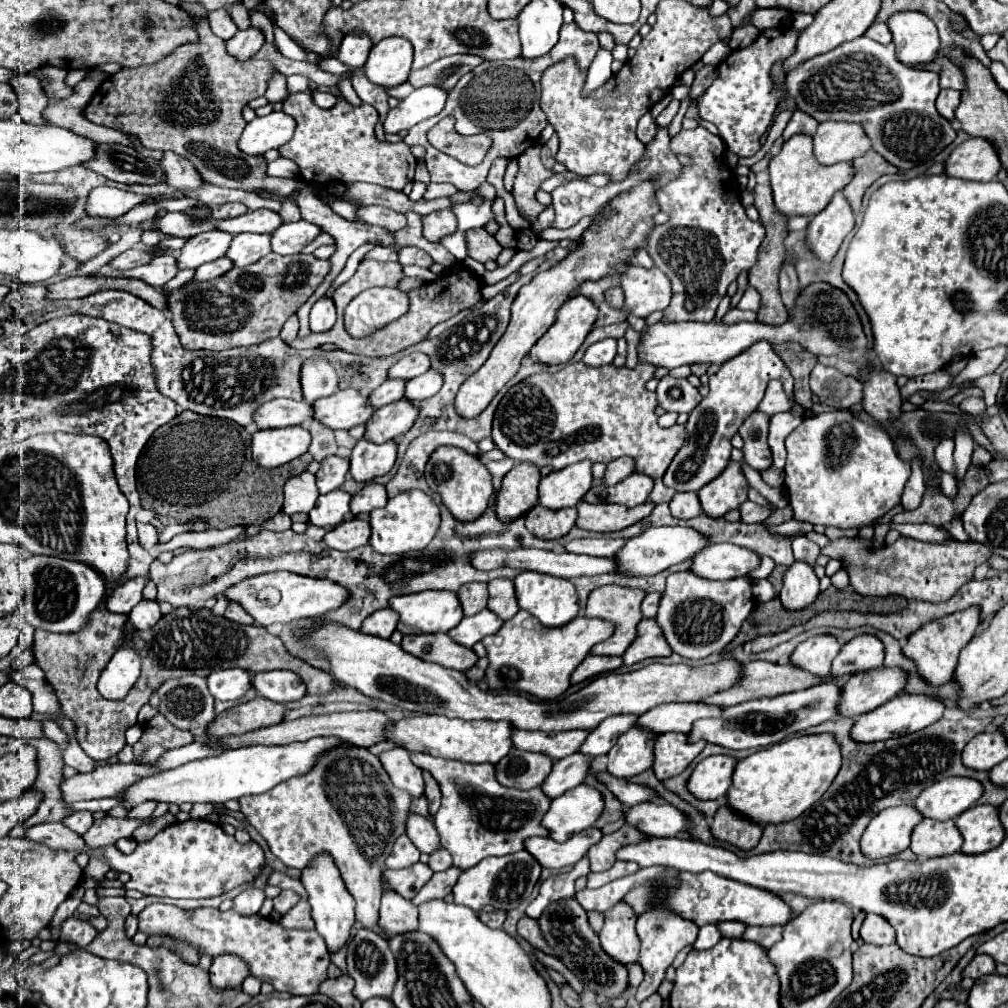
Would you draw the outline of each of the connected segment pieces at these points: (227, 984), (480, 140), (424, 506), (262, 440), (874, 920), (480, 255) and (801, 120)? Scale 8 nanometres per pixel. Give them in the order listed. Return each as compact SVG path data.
M218 955L218 959L212 961L210 981L216 989L240 989L246 977L246 963L242 963L242 959L234 959L234 955Z
M444 117L438 125L434 125L428 131L428 141L436 149L456 157L458 161L462 161L466 165L478 165L490 147L490 139L486 135L456 133L454 117Z
M418 489L404 491L388 499L386 507L370 511L370 527L372 527L370 547L382 555L402 555L408 551L420 551L432 541L438 525L440 525L440 513L436 503Z
M300 427L260 429L252 435L252 459L266 469L280 467L308 451L310 433Z
M868 913L864 923L862 923L860 937L872 945L890 945L896 941L896 931L888 923L888 919L884 919L882 915Z
M482 227L466 231L464 239L466 239L468 255L480 263L486 263L488 259L496 259L498 253L502 251L502 245L498 245L498 241Z
M794 111L794 115L792 115L792 119L788 121L782 137L784 137L784 139L790 139L792 135L798 135L798 133L814 135L816 127L818 127L816 119L812 119L810 115L806 115L806 113L802 113L802 111Z

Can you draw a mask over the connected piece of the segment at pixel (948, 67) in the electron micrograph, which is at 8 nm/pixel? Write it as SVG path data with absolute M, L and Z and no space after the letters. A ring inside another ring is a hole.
M938 53L934 57L934 63L940 65L940 75L942 75L940 87L952 87L952 89L958 89L958 91L964 89L964 75L950 59L946 59L942 53Z

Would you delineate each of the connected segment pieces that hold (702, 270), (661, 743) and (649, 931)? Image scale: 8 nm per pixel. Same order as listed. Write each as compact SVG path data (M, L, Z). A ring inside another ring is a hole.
M696 127L692 131L682 129L678 135L674 135L670 147L674 155L686 155L690 163L682 167L678 177L674 177L668 185L656 191L656 201L660 205L660 211L670 215L670 219L664 225L652 227L652 231L646 237L648 255L652 257L654 265L662 269L672 281L674 297L672 297L670 307L664 309L662 323L666 321L670 323L712 321L722 295L726 295L728 285L738 277L740 271L746 271L756 263L756 251L764 239L764 227L760 221L754 223L746 217L746 211L739 198L739 191L724 183L724 181L733 181L734 172L724 161L726 147L718 135L710 133L704 127Z
M662 733L654 747L654 773L658 779L670 779L682 773L694 757L706 747L706 741L690 743L688 735L682 733Z
M650 907L646 909L640 917L638 917L638 937L642 941L642 949L640 949L640 965L644 967L644 981L638 985L636 989L636 999L642 1001L646 997L650 997L652 993L658 991L666 969L672 965L676 953L694 943L698 935L698 925L692 923L690 919L680 917L678 913L670 911L668 907Z

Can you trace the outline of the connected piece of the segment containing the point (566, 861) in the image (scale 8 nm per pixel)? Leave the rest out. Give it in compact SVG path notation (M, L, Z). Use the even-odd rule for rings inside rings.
M588 827L580 833L574 833L568 841L558 843L552 837L530 837L526 841L526 851L534 855L534 859L548 869L562 869L568 865L576 865L592 845L602 839L602 829Z

